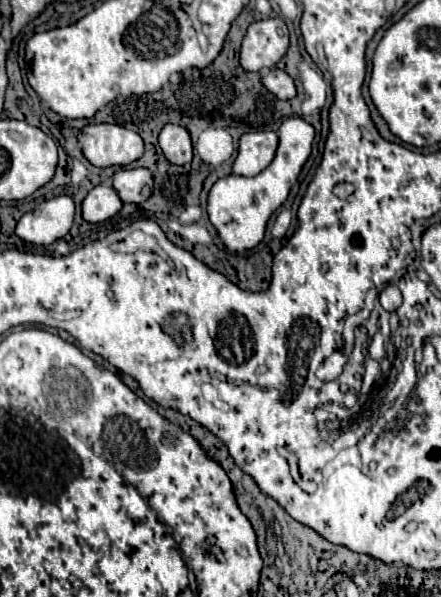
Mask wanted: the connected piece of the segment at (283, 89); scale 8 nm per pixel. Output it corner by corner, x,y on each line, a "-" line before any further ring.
271,68
263,72
263,84
269,92
273,92
281,100
291,100
297,96
297,88
293,78
281,70
281,68

